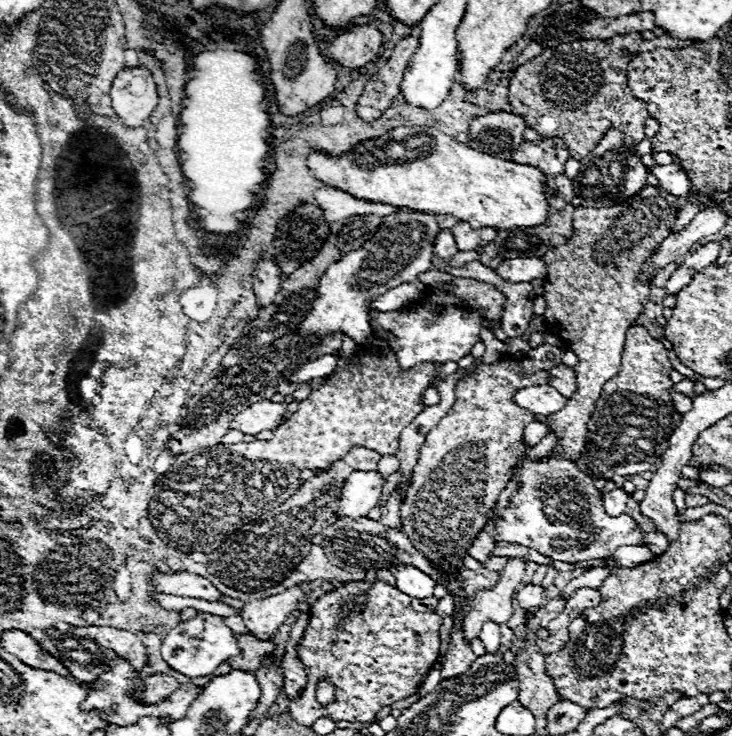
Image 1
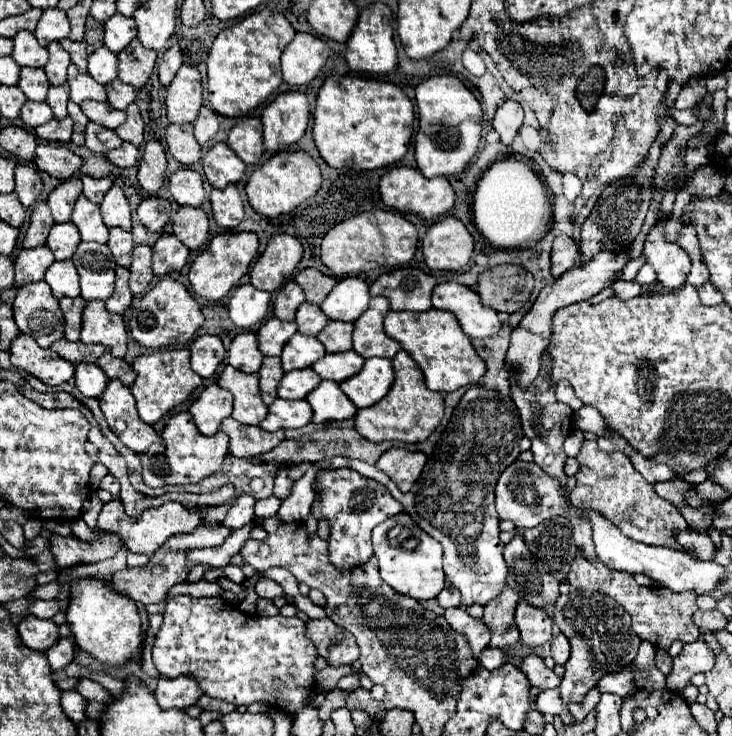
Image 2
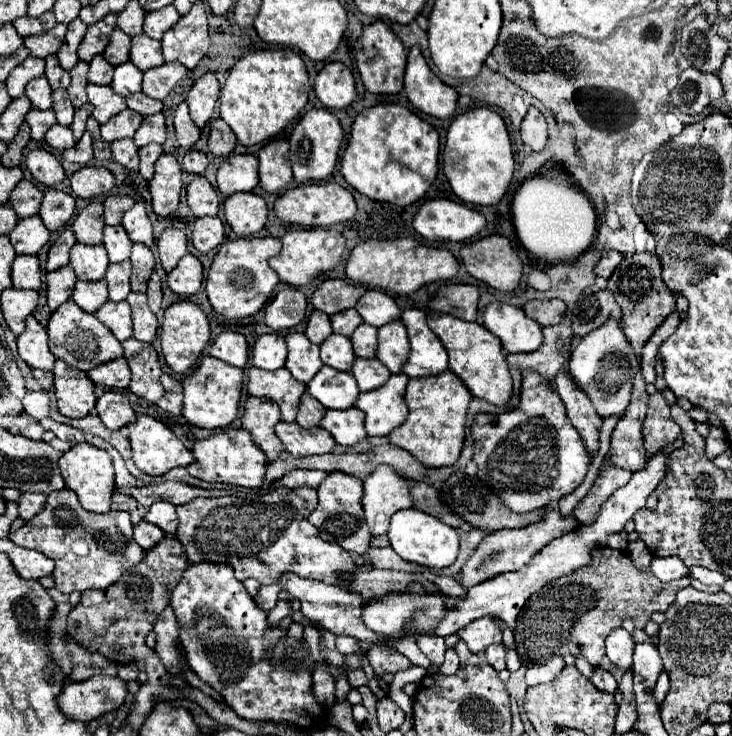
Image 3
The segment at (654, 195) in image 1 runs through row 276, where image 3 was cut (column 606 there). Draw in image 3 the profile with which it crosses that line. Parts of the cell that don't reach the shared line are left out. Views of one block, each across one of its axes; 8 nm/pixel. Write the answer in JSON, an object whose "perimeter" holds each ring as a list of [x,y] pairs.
{"perimeter":[[[608,546],[596,548],[596,552],[592,552],[592,564],[548,582],[540,594],[528,598],[514,632],[518,652],[524,662],[546,662],[552,656],[574,654],[598,666],[606,654],[606,636],[618,628],[626,616],[634,618],[636,628],[644,628],[654,612],[668,610],[676,592],[688,586],[688,582],[690,578],[680,578],[664,584],[650,570],[638,570],[626,552]]]}

